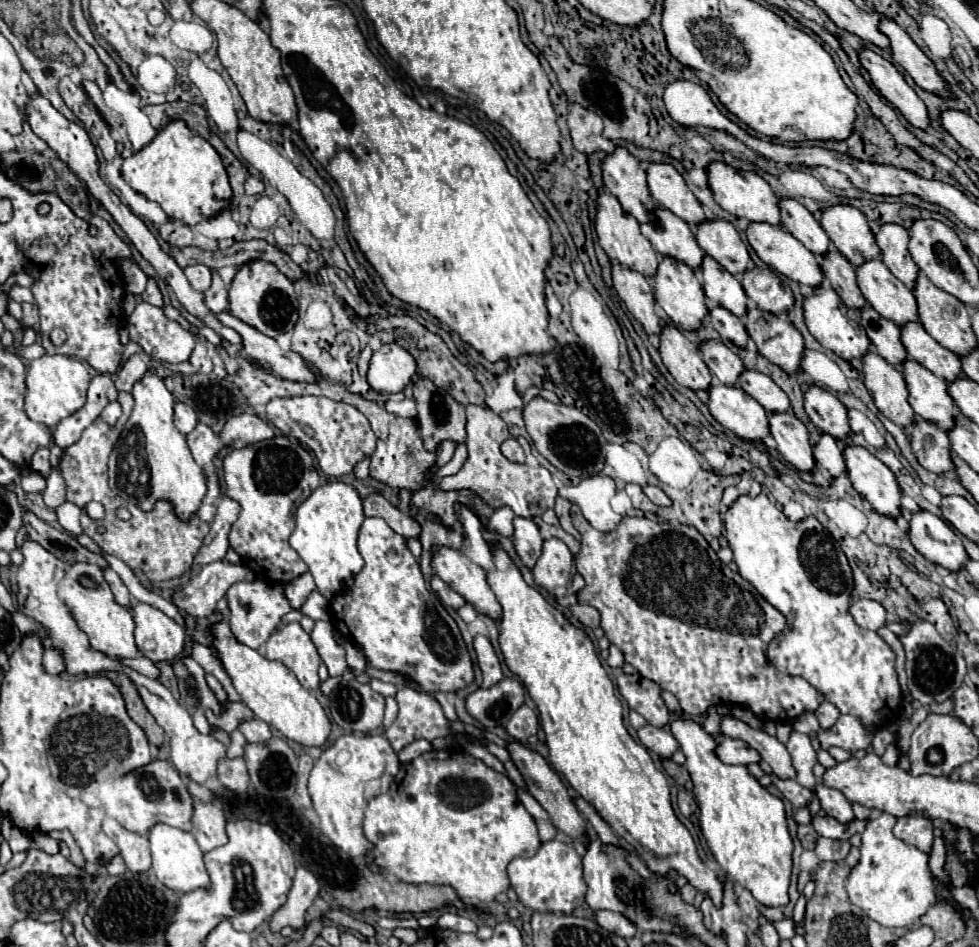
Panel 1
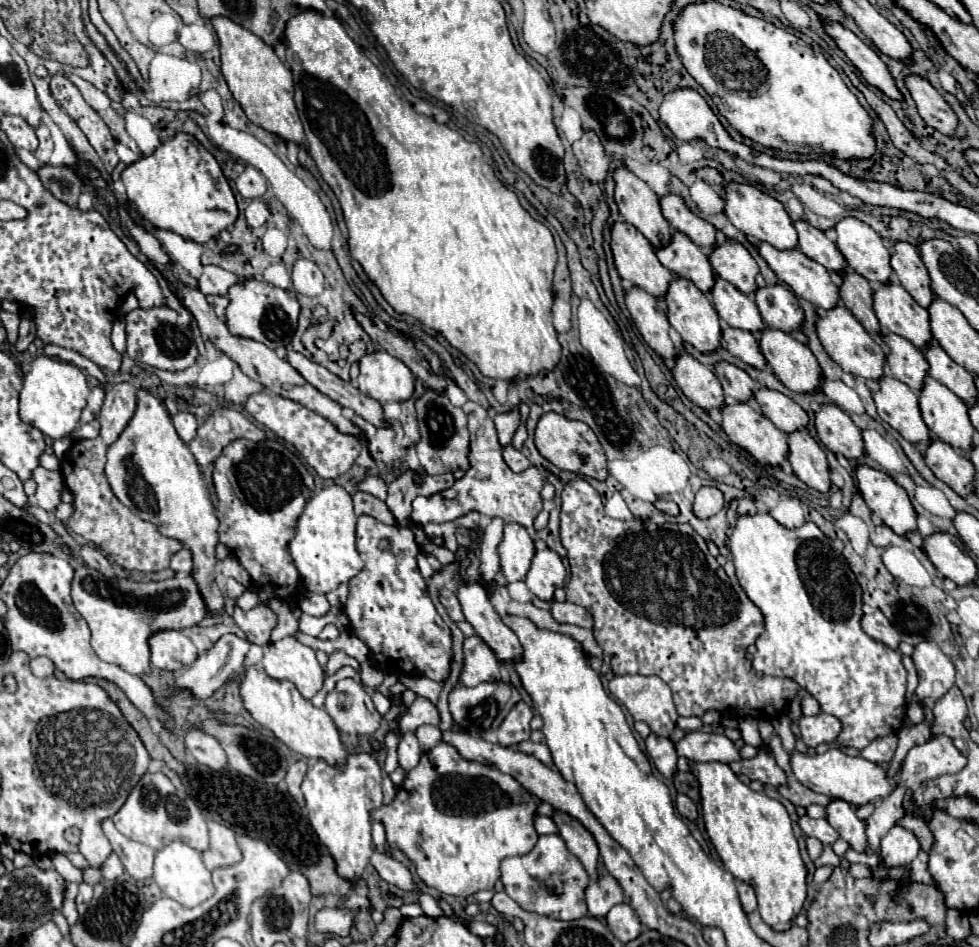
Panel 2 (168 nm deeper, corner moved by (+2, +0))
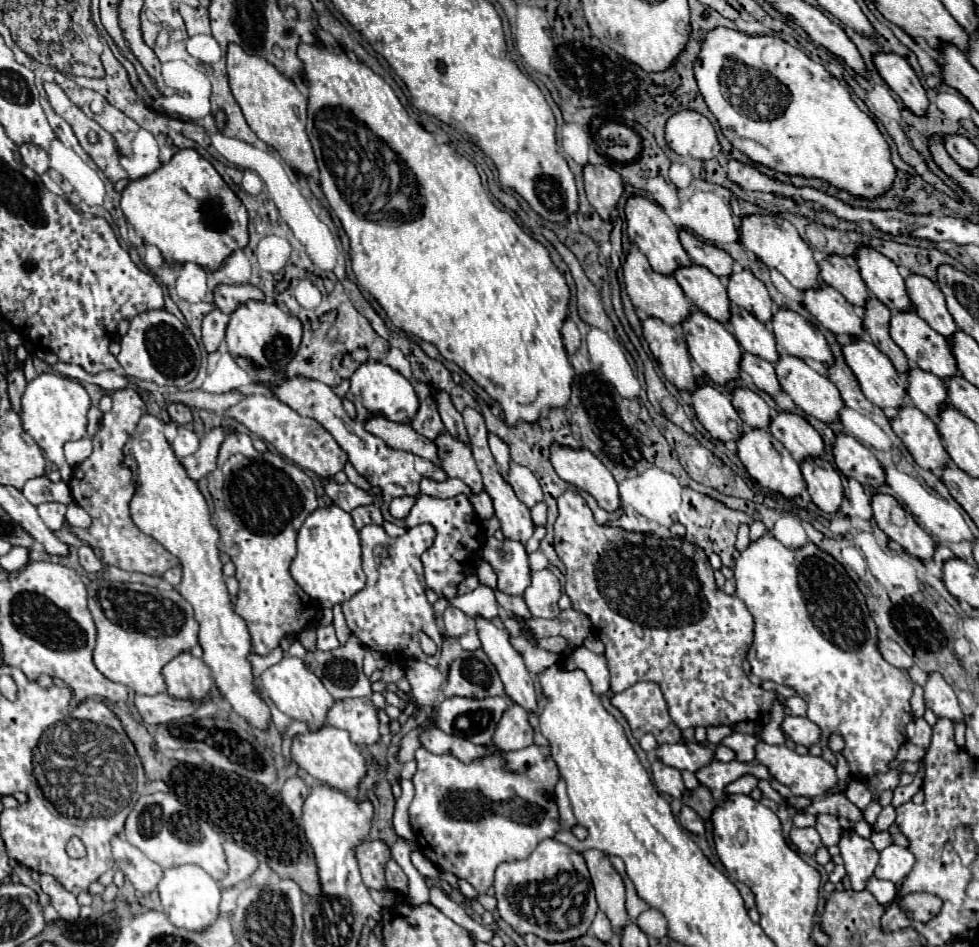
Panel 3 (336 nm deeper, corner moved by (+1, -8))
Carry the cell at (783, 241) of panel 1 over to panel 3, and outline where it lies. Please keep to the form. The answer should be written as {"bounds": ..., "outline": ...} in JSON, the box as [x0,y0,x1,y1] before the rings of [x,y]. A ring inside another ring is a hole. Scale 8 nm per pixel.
{"bounds":[803,285,861,337],"outline":[[[821,285],[821,287],[811,287],[811,289],[805,289],[803,291],[803,305],[805,309],[821,323],[825,325],[829,331],[833,331],[835,335],[839,333],[845,333],[845,335],[851,335],[851,337],[857,337],[861,335],[861,317],[855,313],[855,307],[833,287],[829,285]]]}

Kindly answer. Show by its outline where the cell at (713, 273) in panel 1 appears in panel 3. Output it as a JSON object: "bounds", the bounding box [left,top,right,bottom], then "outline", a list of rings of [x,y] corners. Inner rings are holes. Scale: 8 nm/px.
{"bounds":[729,303,779,363],"outline":[[[731,303],[729,329],[733,331],[735,339],[747,353],[763,357],[771,363],[777,361],[779,353],[775,349],[777,345],[775,345],[775,337],[771,329],[765,323],[761,323],[755,315],[751,315],[749,311],[737,307],[735,303]]]}

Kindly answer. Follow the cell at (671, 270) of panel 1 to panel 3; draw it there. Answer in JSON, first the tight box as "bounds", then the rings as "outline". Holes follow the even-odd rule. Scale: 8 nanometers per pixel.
{"bounds":[681,311,741,385],"outline":[[[691,311],[685,321],[681,323],[683,327],[683,335],[689,347],[689,355],[693,357],[693,361],[701,367],[701,371],[717,385],[725,385],[731,379],[739,377],[739,361],[741,361],[741,347],[737,343],[737,339],[733,337],[733,333],[719,321],[711,319],[709,315],[705,315],[703,311]]]}

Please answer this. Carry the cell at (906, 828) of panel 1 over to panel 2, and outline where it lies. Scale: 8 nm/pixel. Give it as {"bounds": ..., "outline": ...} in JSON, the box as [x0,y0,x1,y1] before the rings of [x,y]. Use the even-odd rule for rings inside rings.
{"bounds":[880,827,918,867],"outline":[[[892,827],[880,841],[880,859],[884,867],[906,865],[918,855],[918,851],[918,839],[912,831],[906,831],[904,827]]]}

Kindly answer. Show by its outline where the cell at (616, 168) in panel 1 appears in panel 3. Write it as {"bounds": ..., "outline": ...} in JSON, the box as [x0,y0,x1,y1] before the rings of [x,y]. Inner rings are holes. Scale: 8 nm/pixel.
{"bounds":[625,195,691,275],"outline":[[[643,195],[629,197],[627,203],[625,203],[625,215],[627,215],[627,235],[629,235],[629,239],[641,249],[641,253],[649,259],[653,269],[657,269],[659,273],[665,273],[665,275],[673,275],[673,271],[677,267],[691,265],[687,251],[679,243],[679,235],[677,235],[679,227],[671,223],[667,213],[655,201],[651,201],[649,197],[643,197]]]}

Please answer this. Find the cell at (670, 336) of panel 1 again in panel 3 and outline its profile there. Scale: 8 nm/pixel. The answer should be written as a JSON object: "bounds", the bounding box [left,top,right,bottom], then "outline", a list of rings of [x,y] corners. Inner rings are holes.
{"bounds":[691,383,745,441],"outline":[[[697,383],[697,389],[691,391],[693,411],[699,423],[711,433],[711,437],[725,441],[737,441],[745,425],[731,401],[715,387],[707,383]]]}

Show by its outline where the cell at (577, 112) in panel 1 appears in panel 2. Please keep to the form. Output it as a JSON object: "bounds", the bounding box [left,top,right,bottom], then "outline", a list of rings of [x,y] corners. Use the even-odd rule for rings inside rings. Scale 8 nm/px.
{"bounds":[572,131,610,183],"outline":[[[586,131],[584,137],[580,141],[576,141],[572,147],[574,147],[574,155],[578,159],[582,175],[590,183],[604,183],[608,169],[610,169],[610,159],[606,157],[604,147],[602,147],[600,139],[596,137],[596,133]]]}

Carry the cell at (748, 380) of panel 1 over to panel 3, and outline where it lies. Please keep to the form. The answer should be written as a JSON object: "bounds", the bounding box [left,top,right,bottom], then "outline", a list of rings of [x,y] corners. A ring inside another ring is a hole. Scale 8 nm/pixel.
{"bounds":[769,411,823,463],"outline":[[[779,411],[769,423],[769,431],[799,463],[805,457],[819,457],[823,453],[821,435],[797,413]]]}

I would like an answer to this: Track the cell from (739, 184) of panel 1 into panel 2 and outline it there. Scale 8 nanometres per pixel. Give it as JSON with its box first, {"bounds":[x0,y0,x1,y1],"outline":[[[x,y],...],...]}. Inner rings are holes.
{"bounds":[724,183,798,251],"outline":[[[730,183],[724,189],[724,203],[726,203],[726,209],[724,209],[726,217],[744,235],[754,237],[754,239],[764,241],[764,243],[770,243],[772,247],[776,247],[780,251],[794,251],[794,249],[798,249],[798,233],[796,233],[796,229],[792,225],[792,219],[788,217],[784,205],[778,199],[762,193],[754,185]]]}

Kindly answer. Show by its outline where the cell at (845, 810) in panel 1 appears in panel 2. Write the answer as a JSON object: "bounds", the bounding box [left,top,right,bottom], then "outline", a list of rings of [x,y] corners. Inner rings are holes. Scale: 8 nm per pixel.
{"bounds":[826,799,868,853],"outline":[[[836,799],[830,805],[826,805],[828,823],[840,833],[840,837],[850,845],[850,849],[858,853],[868,851],[868,837],[864,831],[864,823],[856,817],[856,813],[850,809],[850,803]]]}

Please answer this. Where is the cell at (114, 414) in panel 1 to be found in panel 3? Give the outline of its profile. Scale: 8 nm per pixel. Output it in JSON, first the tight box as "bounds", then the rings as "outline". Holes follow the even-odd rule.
{"bounds":[65,437,93,465],"outline":[[[83,437],[79,441],[65,445],[65,459],[69,465],[79,465],[81,461],[85,461],[91,455],[91,451],[93,451],[93,441]]]}

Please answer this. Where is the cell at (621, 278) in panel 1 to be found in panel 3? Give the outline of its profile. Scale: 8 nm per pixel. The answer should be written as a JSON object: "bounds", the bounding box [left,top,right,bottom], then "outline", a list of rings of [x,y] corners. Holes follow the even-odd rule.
{"bounds":[641,317,695,389],"outline":[[[647,317],[641,321],[643,337],[655,355],[659,369],[677,389],[695,389],[695,377],[689,365],[689,353],[685,337],[679,325],[667,325],[657,317]]]}

